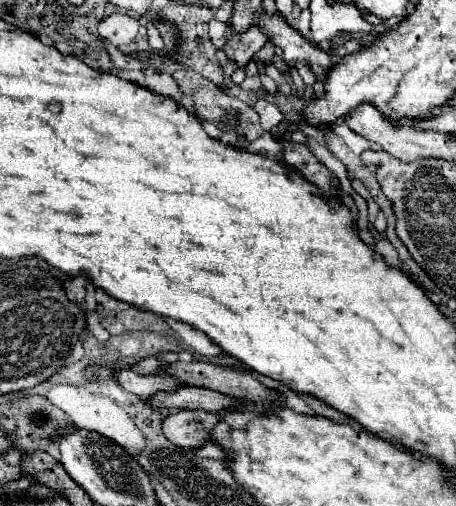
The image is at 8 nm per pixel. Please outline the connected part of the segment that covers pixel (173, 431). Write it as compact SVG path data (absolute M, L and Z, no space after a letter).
M174 411L162 421L162 431L168 441L180 447L196 449L210 439L212 427L218 423L216 413L208 411Z

